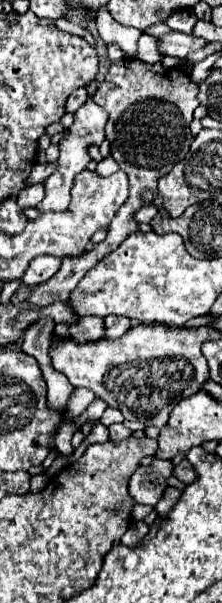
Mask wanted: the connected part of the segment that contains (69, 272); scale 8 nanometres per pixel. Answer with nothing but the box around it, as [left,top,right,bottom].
[29,57,199,307]

